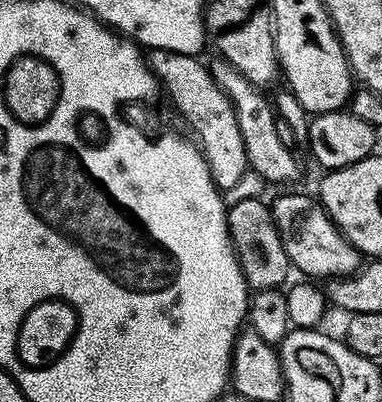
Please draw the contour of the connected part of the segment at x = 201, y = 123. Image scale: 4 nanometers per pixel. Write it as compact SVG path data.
M149 50L147 54L149 69L157 77L160 89L173 101L182 120L193 129L192 137L205 157L209 175L223 192L232 188L249 170L247 148L243 148L243 132L239 132L239 120L231 100L214 80L212 69L201 60L192 54L170 50Z

